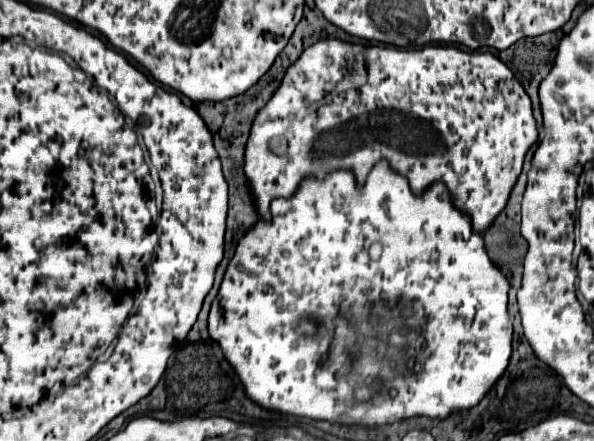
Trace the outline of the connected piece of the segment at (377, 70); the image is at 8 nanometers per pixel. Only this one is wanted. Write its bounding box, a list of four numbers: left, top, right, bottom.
[245,40,537,232]

